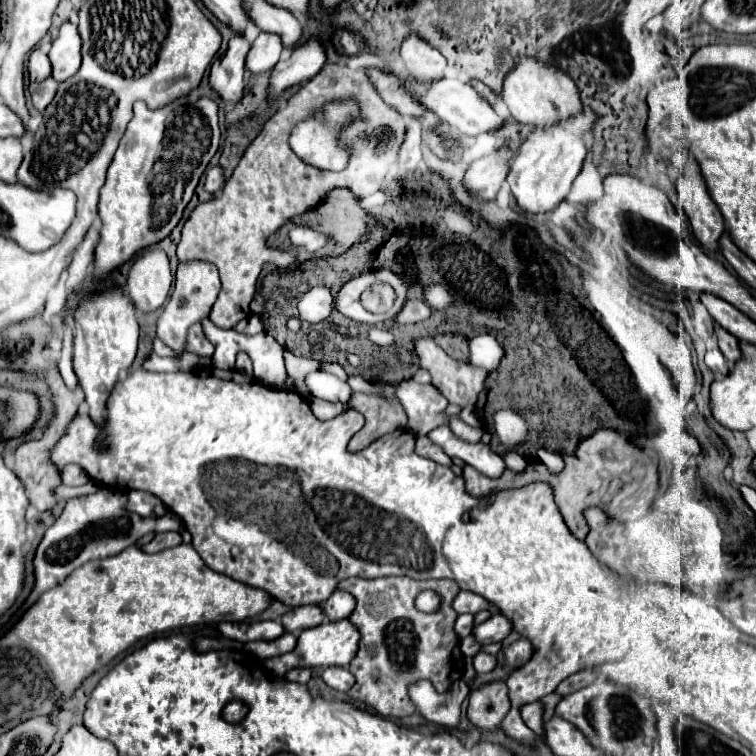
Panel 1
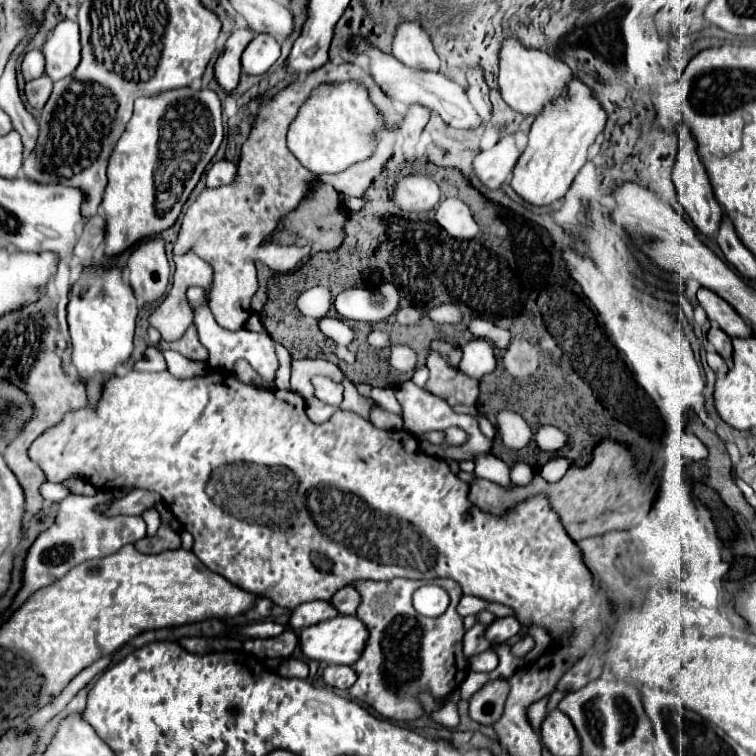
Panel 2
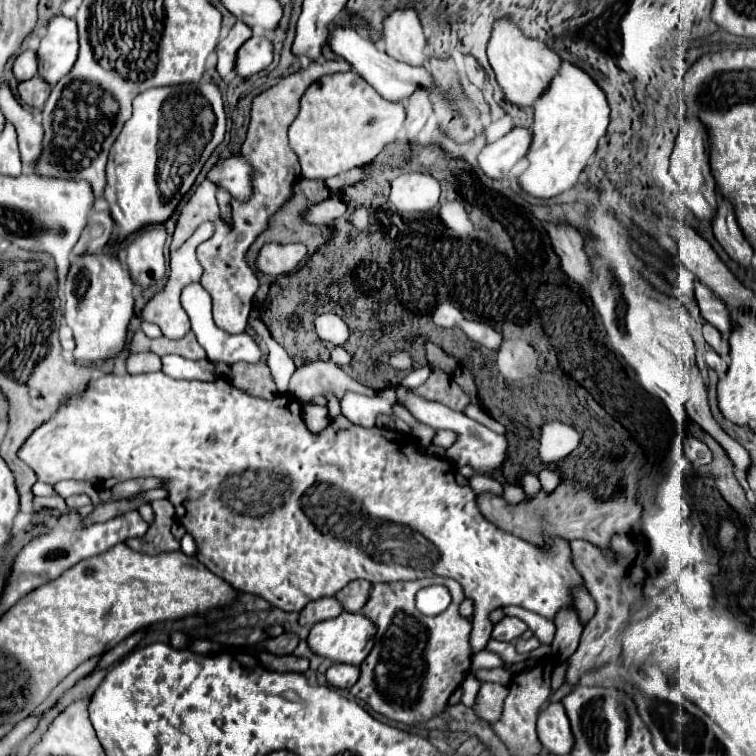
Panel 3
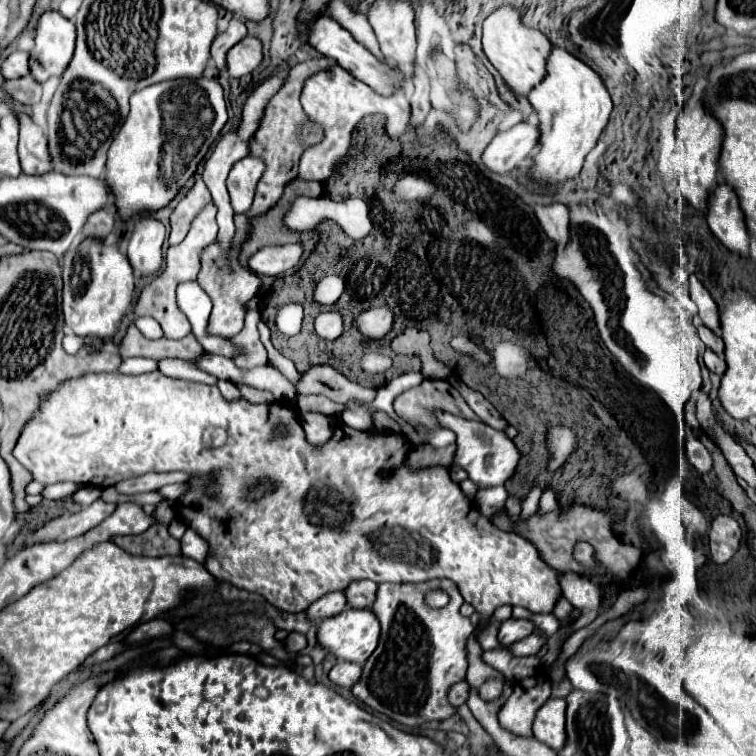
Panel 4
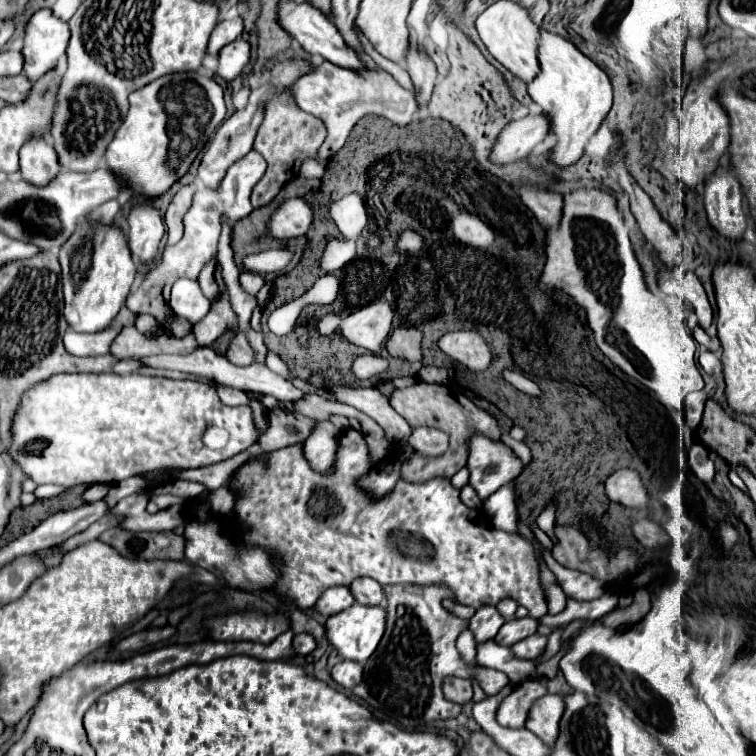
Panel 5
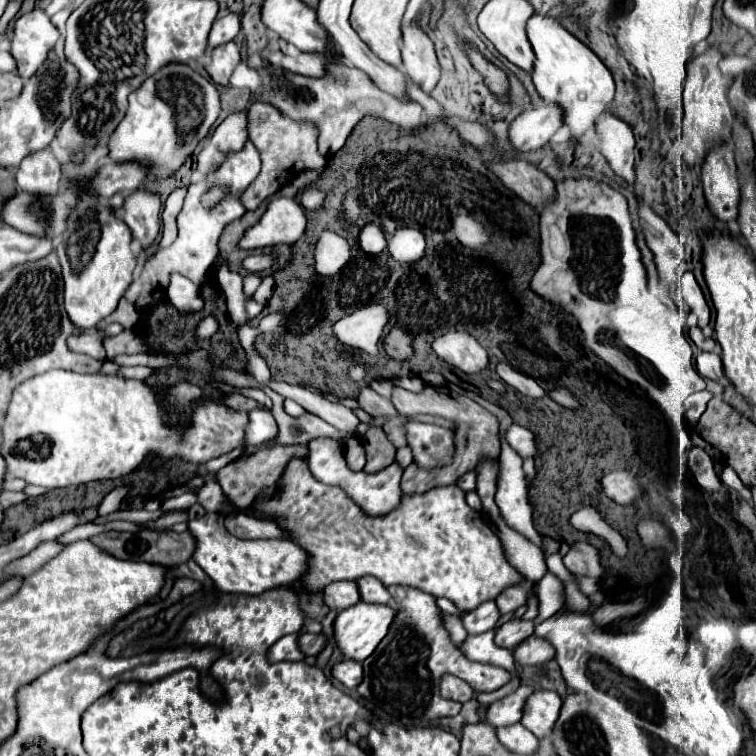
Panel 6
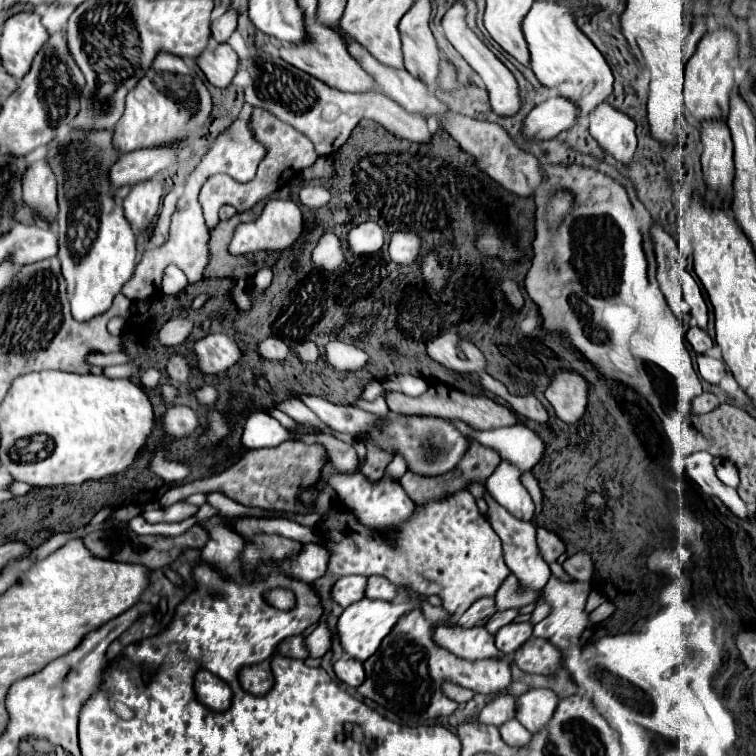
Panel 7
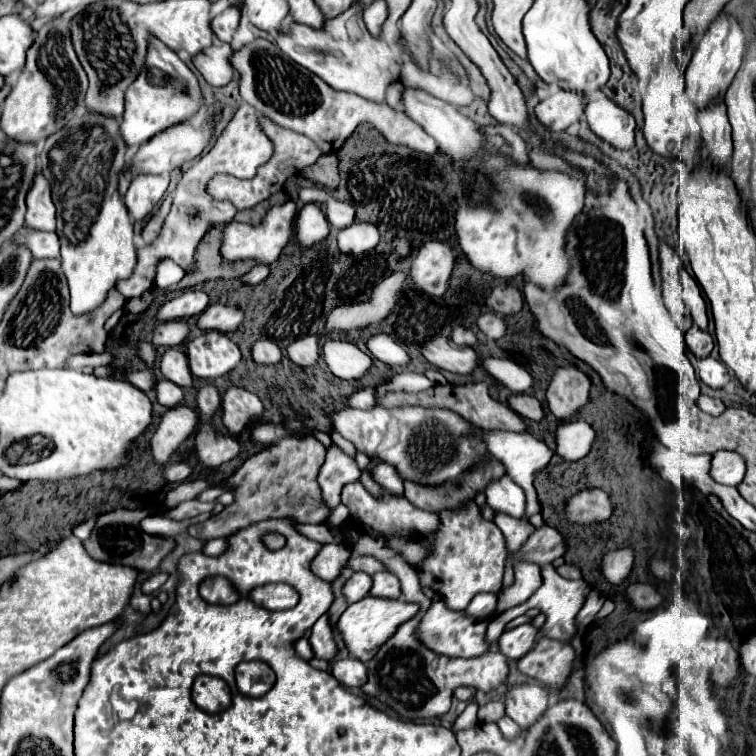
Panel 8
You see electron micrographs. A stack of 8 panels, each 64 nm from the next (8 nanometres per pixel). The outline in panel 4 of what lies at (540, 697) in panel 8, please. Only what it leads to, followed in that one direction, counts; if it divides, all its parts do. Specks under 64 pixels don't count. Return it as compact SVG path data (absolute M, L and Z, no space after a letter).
M550 698L534 720L534 736L542 744L560 752L566 746L566 702L562 698Z

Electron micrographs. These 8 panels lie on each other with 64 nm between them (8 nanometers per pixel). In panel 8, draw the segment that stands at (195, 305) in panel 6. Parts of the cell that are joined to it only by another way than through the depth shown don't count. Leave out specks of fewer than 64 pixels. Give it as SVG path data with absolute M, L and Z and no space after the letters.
M164 260L164 262L158 266L158 272L156 272L156 286L162 288L162 290L166 290L166 288L178 284L178 282L184 278L184 274L186 274L186 272L184 272L176 262Z

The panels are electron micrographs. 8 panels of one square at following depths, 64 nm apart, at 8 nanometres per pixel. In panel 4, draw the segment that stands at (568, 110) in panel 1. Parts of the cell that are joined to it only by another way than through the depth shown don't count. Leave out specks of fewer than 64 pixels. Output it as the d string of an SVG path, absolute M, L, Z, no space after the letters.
M498 8L484 20L482 44L484 44L486 58L492 62L492 66L498 70L498 74L502 76L506 86L516 96L526 98L528 92L536 84L540 84L540 80L544 80L544 76L548 74L546 72L546 64L548 64L548 56L550 56L548 38L538 30L526 28L520 20L518 10L514 10L514 8Z

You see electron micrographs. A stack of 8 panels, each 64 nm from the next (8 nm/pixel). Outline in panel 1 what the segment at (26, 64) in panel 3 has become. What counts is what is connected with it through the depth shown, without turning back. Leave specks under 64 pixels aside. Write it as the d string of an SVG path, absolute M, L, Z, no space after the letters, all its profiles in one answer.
M34 48L30 54L28 70L30 70L30 82L40 82L44 78L50 78L52 62L48 60L48 52L44 52L42 48Z

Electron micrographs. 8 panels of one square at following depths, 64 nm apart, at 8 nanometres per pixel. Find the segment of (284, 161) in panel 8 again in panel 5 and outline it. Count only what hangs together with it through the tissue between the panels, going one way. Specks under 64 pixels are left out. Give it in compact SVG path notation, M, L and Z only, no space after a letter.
M290 90L272 96L272 100L266 102L266 116L254 140L254 148L258 148L258 152L266 158L268 168L266 168L266 174L260 178L260 182L252 190L252 206L262 208L264 204L270 204L276 198L276 194L282 190L282 186L292 178L294 168L300 168L302 164L300 158L304 160L304 154L314 154L322 142L324 142L322 120L302 112L296 106Z

